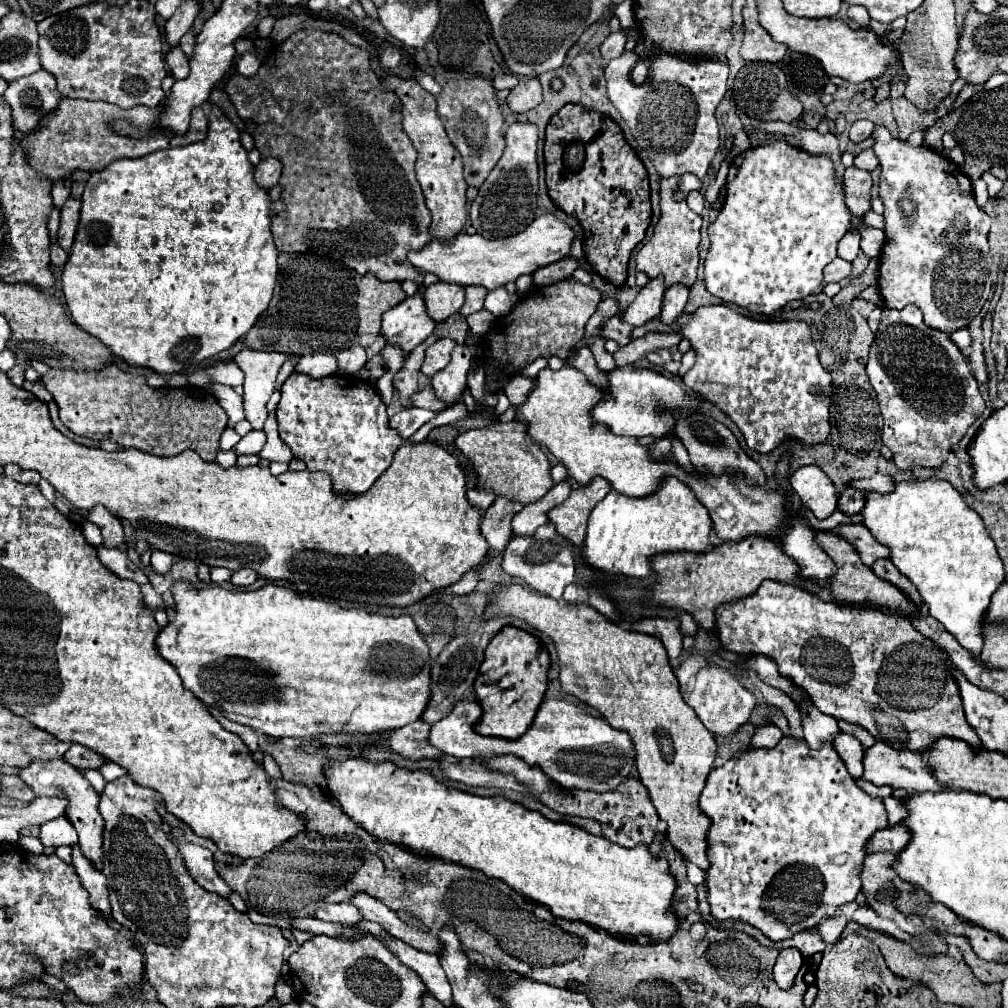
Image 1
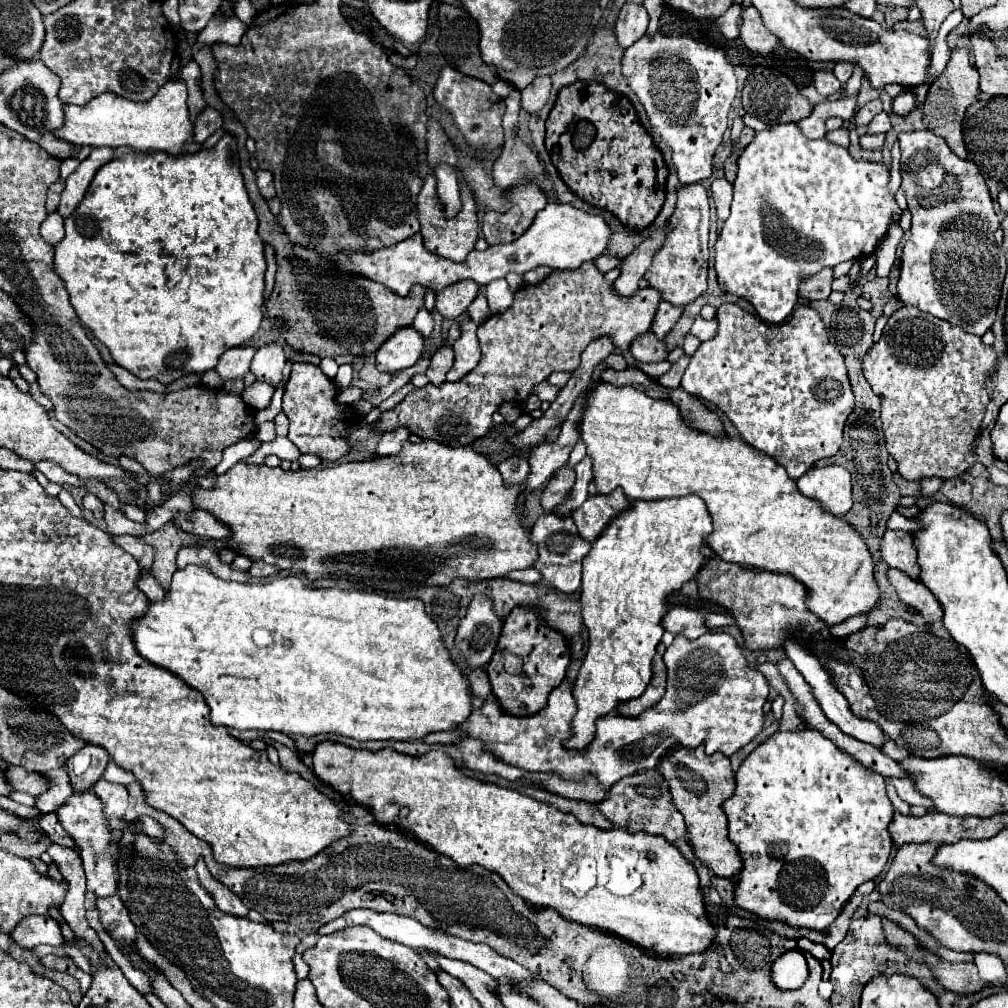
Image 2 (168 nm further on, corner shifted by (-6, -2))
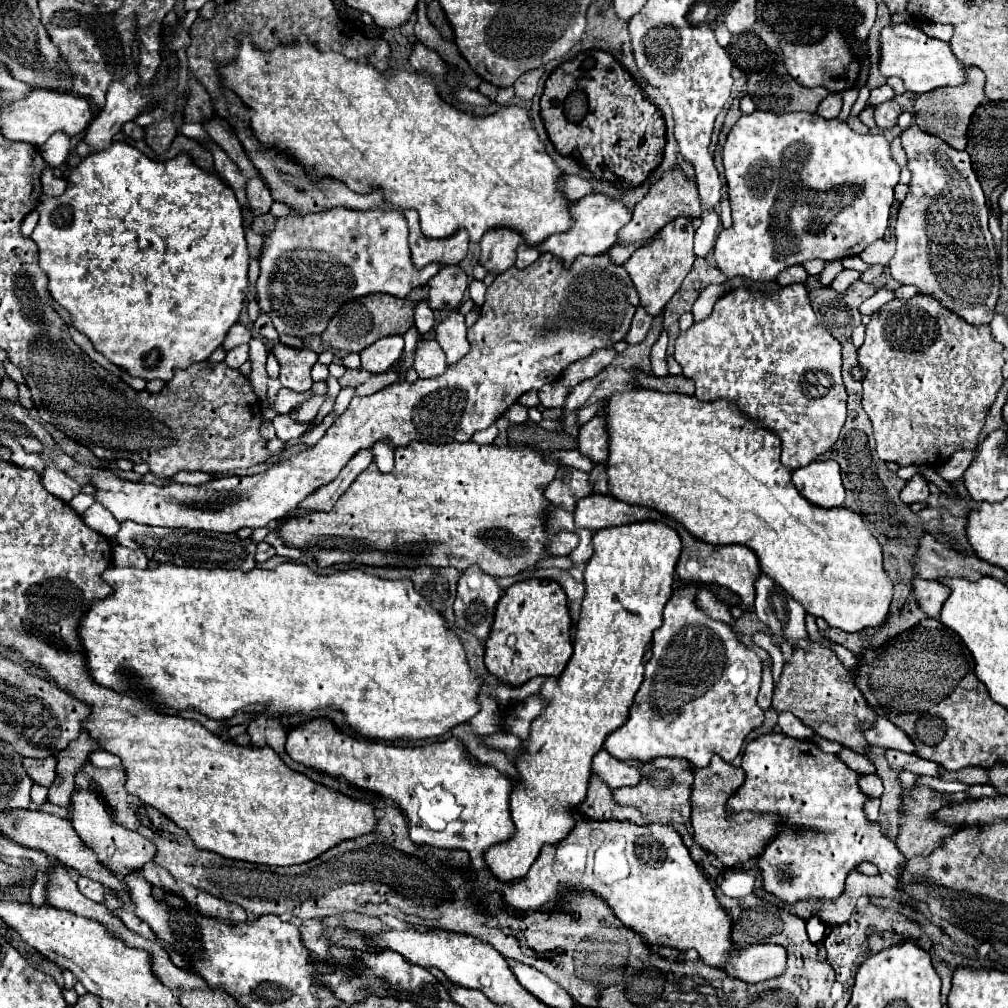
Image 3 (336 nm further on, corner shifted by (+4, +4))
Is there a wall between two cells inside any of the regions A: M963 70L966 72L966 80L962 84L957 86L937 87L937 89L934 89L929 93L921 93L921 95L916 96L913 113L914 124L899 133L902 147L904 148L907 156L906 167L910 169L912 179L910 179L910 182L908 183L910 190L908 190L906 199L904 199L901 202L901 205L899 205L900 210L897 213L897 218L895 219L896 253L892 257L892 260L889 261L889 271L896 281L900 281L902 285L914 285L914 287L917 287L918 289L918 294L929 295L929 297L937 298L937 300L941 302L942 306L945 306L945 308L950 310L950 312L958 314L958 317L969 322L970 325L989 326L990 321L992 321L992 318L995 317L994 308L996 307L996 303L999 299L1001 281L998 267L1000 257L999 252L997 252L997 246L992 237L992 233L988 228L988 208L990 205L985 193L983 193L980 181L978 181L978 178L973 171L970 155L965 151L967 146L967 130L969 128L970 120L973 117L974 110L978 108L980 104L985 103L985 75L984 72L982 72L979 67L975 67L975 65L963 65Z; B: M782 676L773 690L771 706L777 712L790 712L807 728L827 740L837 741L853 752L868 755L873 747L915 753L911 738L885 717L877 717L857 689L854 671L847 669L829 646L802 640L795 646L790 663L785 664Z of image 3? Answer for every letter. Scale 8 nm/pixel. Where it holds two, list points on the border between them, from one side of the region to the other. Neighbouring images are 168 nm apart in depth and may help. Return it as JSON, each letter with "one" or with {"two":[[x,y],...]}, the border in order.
{"A":{"two":[[914,124],[927,132],[939,136],[952,147],[964,150]]},"B":{"two":[[877,717],[869,725],[863,722],[859,726],[861,734],[870,746]]}}

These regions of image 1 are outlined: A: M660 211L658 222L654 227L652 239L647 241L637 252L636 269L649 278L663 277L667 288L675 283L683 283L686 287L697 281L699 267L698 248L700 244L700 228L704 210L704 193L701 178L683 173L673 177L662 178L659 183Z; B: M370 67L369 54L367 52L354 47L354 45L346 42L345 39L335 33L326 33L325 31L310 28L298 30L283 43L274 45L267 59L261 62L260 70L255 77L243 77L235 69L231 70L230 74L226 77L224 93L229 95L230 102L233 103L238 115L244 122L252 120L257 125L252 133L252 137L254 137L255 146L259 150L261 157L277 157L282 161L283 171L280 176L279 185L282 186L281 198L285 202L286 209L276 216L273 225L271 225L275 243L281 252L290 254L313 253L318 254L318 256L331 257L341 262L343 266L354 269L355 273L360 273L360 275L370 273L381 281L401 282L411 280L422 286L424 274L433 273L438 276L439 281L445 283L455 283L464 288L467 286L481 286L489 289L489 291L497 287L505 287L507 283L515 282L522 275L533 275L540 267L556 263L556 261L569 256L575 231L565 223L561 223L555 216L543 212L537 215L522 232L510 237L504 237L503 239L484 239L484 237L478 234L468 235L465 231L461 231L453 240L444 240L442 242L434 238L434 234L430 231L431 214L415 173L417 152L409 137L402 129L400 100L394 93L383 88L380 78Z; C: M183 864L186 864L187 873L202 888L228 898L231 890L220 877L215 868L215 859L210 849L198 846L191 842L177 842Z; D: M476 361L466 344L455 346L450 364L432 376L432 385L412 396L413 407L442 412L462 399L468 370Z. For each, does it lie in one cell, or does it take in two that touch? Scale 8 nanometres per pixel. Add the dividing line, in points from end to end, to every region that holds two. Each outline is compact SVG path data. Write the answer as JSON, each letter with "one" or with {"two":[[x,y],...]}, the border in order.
{"A":{"two":[[699,191],[692,190],[685,199],[688,207],[699,215]]},"B":{"two":[[435,238],[422,248],[411,251],[407,255],[407,259],[423,274]]},"C":"one","D":{"two":[[431,386],[434,394],[447,407]]}}

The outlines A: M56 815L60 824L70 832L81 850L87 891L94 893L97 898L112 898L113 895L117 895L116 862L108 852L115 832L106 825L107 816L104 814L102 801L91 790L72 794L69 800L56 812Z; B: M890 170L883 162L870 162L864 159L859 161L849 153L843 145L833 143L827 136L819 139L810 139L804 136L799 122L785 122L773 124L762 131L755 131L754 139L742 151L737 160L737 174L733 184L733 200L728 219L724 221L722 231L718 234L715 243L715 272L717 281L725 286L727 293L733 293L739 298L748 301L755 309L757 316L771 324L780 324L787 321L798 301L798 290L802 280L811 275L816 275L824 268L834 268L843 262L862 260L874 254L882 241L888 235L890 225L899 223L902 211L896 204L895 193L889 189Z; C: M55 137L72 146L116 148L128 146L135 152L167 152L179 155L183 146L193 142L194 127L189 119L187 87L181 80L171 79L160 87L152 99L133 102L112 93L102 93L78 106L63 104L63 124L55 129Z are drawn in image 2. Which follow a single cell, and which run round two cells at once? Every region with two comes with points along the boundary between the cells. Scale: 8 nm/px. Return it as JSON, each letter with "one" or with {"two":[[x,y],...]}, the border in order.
{"A":"one","B":"one","C":"one"}

